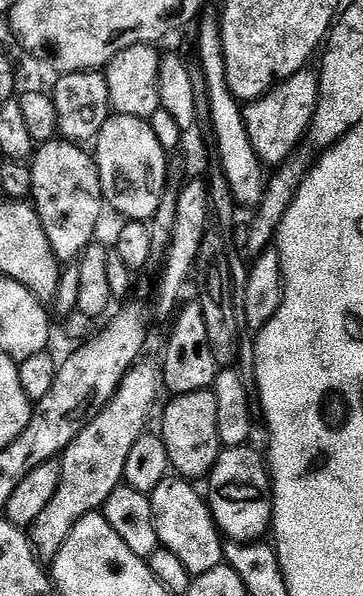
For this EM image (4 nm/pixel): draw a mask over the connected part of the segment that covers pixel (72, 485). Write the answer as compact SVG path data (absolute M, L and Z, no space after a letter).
M150 363L132 367L122 379L114 398L91 418L86 428L72 441L72 445L68 445L68 449L62 452L59 487L32 526L32 538L44 555L57 555L74 526L83 517L105 508L108 497L123 482L128 453L132 453L132 445L136 445L136 441L147 430L150 410L158 394L163 394L163 391L164 375L159 368L157 371Z

